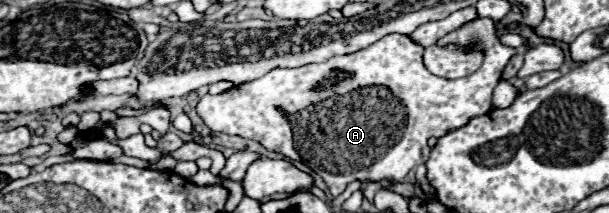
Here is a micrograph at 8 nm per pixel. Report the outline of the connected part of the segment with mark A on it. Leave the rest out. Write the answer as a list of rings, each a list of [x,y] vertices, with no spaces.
[[[474,18],[462,24],[458,30],[442,36],[438,46],[446,44],[472,44],[476,42],[484,50],[484,62],[478,72],[448,80],[430,74],[422,62],[424,46],[410,40],[404,34],[388,34],[372,46],[358,50],[354,54],[334,56],[322,64],[306,64],[298,68],[274,68],[258,80],[238,84],[218,96],[204,94],[196,112],[204,124],[214,132],[236,134],[260,142],[264,148],[284,154],[288,160],[306,162],[322,180],[326,182],[332,196],[344,192],[344,188],[354,182],[380,182],[392,180],[400,182],[410,170],[428,160],[428,138],[444,136],[450,130],[464,126],[472,116],[486,114],[492,106],[492,92],[502,78],[502,70],[516,48],[508,48],[498,40],[496,26],[490,18]]]

